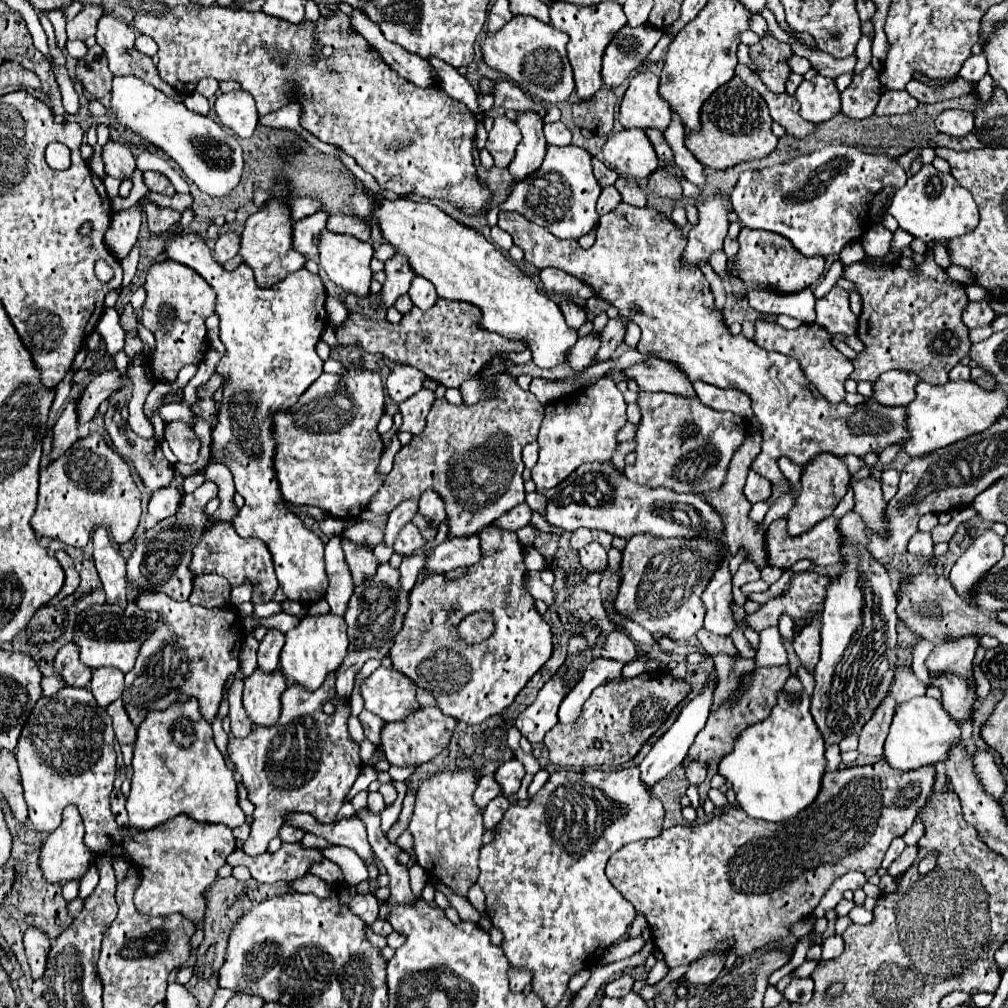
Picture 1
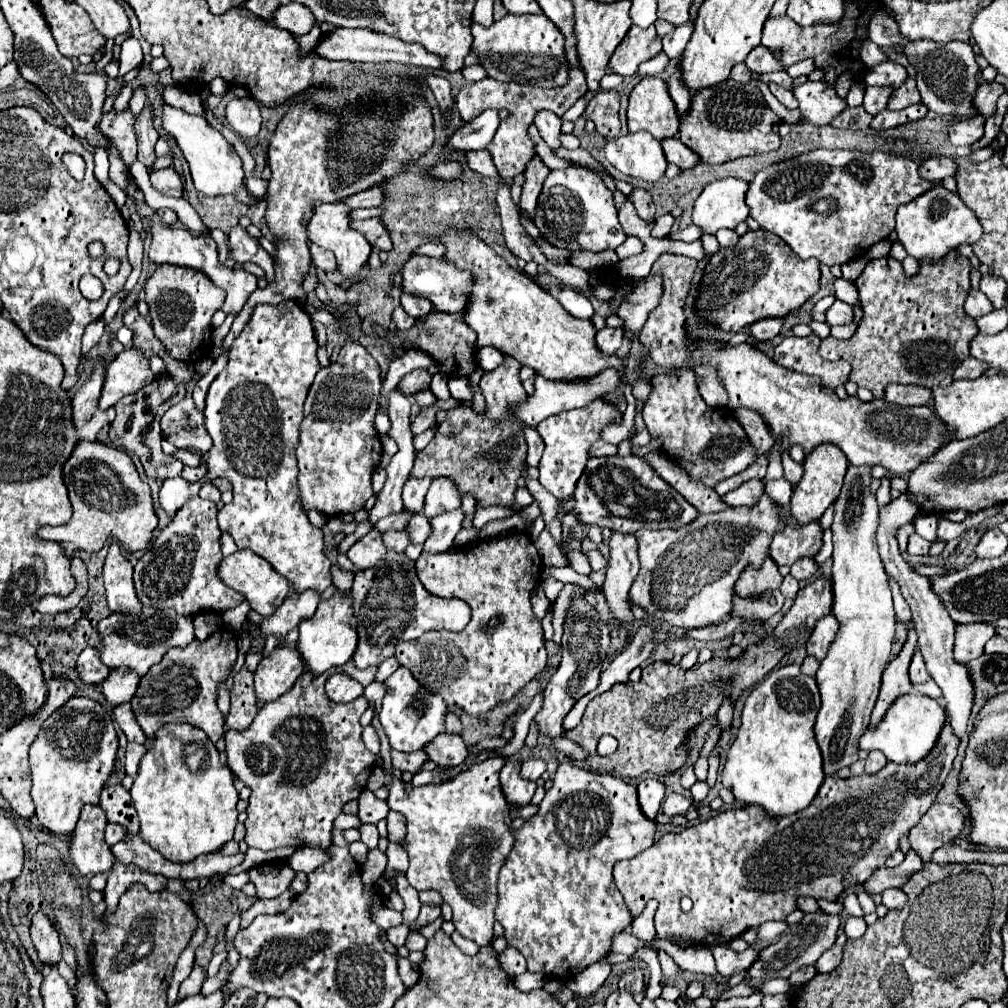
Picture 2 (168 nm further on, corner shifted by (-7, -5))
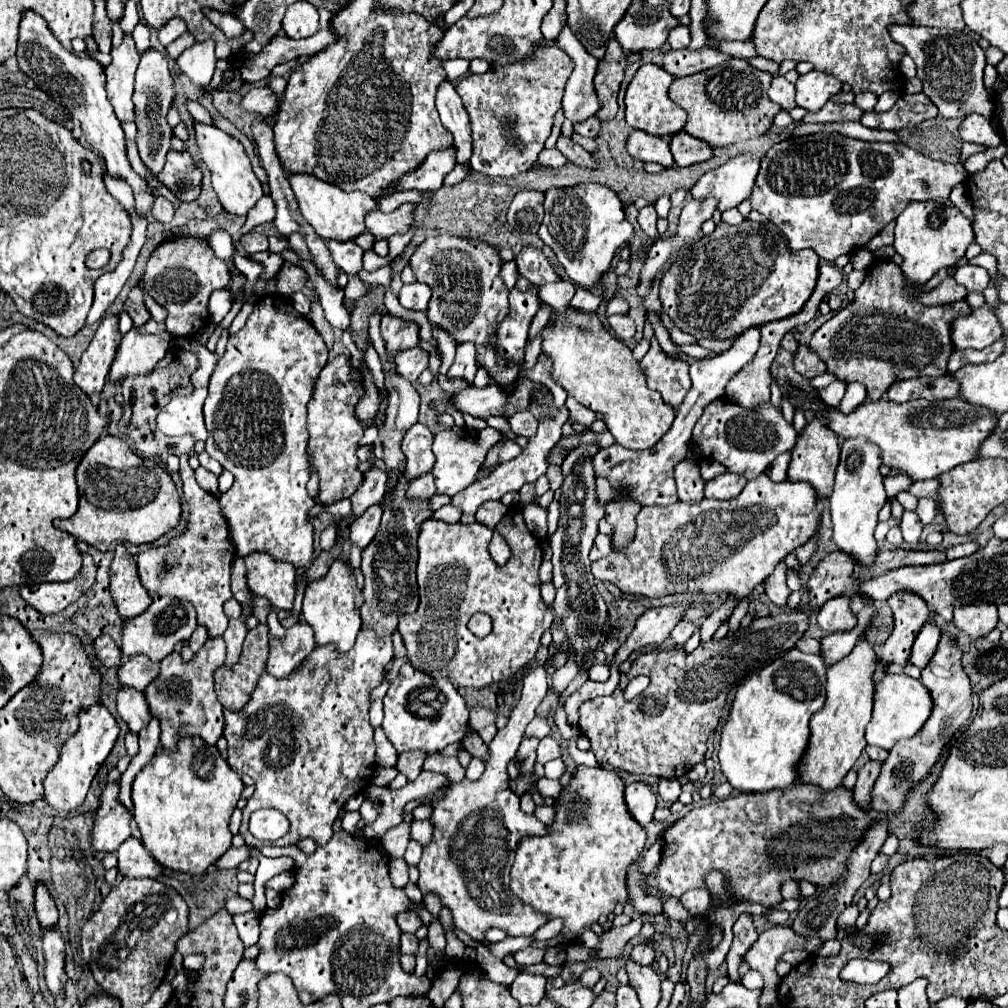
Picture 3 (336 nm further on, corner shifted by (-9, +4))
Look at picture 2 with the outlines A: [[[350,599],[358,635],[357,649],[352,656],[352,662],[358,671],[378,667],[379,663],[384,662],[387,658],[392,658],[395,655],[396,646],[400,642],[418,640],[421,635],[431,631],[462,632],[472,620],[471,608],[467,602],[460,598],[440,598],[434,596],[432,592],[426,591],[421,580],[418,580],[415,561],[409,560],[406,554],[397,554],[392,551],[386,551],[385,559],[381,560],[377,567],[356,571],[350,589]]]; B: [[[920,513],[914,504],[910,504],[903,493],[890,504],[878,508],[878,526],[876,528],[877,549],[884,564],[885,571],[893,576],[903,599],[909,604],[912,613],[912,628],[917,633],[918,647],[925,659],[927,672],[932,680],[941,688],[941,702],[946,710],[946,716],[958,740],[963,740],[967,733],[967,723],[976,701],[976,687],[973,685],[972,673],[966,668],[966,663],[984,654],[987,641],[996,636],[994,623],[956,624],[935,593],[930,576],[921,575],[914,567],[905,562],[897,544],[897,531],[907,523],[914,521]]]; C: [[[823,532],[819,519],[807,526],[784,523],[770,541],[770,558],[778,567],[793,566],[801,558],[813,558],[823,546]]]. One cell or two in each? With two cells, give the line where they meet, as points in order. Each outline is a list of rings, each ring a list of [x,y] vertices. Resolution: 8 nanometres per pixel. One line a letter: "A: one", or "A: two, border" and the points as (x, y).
A: one
B: two, border (956, 624), (953, 631), (952, 655), (958, 662), (965, 665)
C: one

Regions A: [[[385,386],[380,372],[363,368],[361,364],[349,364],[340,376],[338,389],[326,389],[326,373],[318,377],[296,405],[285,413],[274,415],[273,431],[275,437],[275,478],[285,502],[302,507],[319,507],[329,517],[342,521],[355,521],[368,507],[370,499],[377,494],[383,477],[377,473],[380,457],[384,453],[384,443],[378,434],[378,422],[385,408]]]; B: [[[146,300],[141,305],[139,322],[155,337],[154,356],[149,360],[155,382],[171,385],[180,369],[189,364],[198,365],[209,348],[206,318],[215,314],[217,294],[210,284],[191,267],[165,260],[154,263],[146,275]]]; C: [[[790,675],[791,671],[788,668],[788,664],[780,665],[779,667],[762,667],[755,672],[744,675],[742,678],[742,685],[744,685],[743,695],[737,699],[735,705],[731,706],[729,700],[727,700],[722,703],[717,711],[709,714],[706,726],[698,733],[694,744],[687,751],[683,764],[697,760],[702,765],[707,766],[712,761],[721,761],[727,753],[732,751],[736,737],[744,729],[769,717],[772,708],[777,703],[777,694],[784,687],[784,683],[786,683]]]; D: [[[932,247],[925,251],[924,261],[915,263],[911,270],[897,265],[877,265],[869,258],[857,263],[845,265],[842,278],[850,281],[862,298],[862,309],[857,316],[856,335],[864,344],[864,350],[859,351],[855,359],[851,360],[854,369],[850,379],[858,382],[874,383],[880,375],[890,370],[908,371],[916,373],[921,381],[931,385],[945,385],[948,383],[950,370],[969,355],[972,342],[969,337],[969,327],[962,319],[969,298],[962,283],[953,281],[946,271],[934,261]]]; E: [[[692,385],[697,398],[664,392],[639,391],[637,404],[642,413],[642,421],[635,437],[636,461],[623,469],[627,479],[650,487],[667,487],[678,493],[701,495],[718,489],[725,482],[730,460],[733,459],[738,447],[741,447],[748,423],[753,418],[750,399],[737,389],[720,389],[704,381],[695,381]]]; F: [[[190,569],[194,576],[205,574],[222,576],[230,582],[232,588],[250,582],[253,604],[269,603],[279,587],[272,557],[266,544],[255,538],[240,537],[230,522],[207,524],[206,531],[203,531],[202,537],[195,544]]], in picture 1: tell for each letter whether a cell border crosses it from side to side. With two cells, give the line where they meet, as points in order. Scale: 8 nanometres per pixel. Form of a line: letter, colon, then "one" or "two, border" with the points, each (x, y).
A: one
B: one
C: one
D: one
E: two, border (696, 398), (718, 410), (729, 410), (740, 416), (747, 423)
F: one

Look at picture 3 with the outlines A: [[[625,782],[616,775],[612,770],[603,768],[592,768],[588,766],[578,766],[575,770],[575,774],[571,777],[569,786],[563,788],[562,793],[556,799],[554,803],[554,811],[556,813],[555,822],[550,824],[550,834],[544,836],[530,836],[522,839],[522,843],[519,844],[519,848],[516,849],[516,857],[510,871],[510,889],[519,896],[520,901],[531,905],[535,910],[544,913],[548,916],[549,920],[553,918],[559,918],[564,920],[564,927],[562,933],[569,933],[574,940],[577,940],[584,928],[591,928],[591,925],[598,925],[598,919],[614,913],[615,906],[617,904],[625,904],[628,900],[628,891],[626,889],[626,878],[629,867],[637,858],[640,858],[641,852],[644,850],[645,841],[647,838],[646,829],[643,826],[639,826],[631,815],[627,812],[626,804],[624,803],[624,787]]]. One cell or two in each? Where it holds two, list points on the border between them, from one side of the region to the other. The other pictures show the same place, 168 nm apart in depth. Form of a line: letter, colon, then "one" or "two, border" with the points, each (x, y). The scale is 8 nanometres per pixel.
A: one

